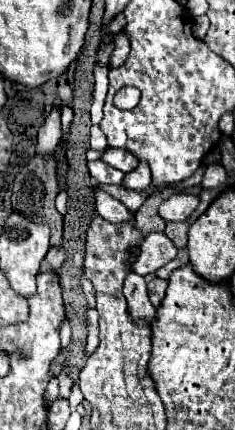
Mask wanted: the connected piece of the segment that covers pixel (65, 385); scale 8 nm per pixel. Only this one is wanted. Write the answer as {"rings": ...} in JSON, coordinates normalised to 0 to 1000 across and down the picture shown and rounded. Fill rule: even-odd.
{"rings":[[[268,856],[268,865],[243,874],[251,879],[251,926],[285,930],[302,921],[302,879],[285,879],[285,856]]]}

